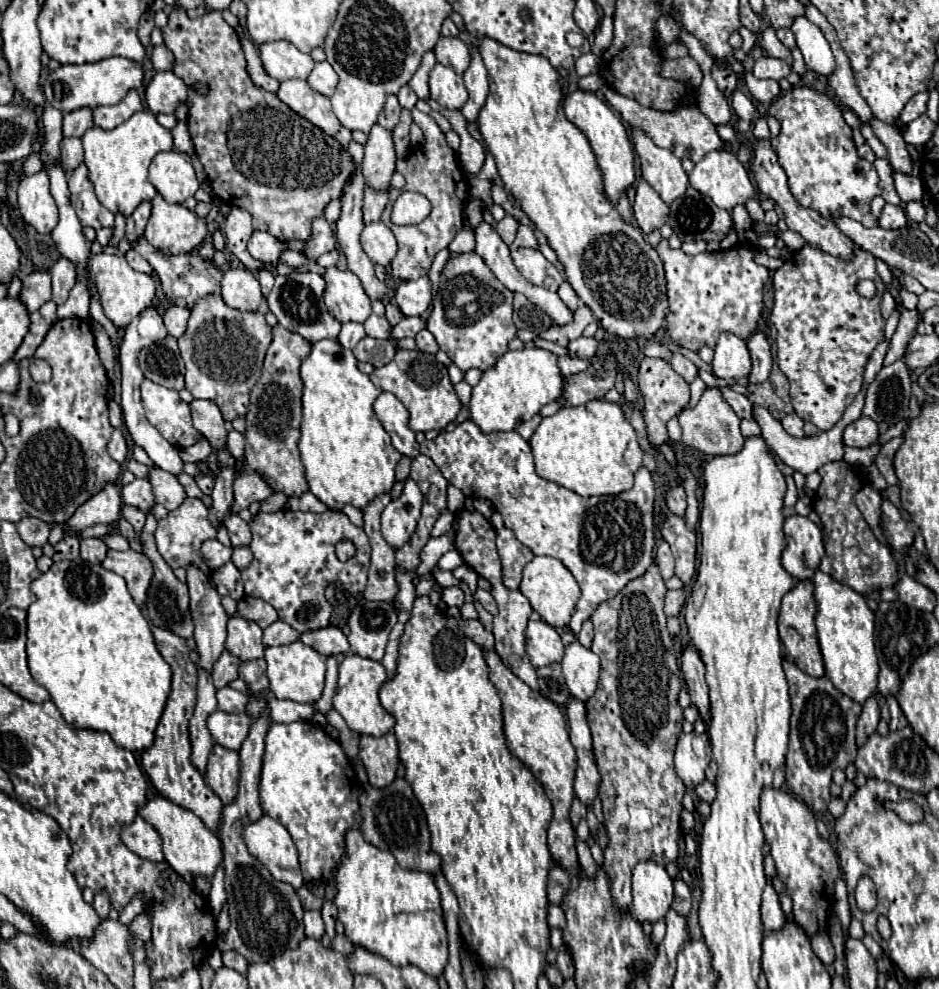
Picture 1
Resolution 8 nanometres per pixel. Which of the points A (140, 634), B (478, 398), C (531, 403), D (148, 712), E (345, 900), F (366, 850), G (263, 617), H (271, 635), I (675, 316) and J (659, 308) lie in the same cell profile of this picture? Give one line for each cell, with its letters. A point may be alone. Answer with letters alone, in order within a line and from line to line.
A D
B C
E F
G
H
I
J

